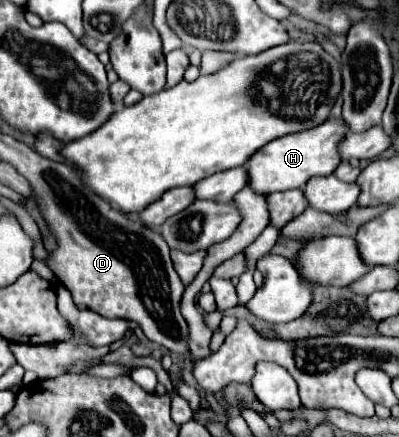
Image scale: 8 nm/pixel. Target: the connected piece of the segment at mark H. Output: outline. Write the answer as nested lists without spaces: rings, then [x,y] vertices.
[[[329,119],[319,127],[313,127],[309,131],[293,133],[287,137],[279,137],[259,151],[255,151],[249,161],[245,163],[249,181],[247,187],[251,187],[259,195],[269,195],[275,191],[289,191],[289,189],[301,189],[311,177],[317,175],[331,175],[335,167],[339,165],[337,155],[337,143],[341,141],[341,135],[345,135],[347,129],[341,119]]]

